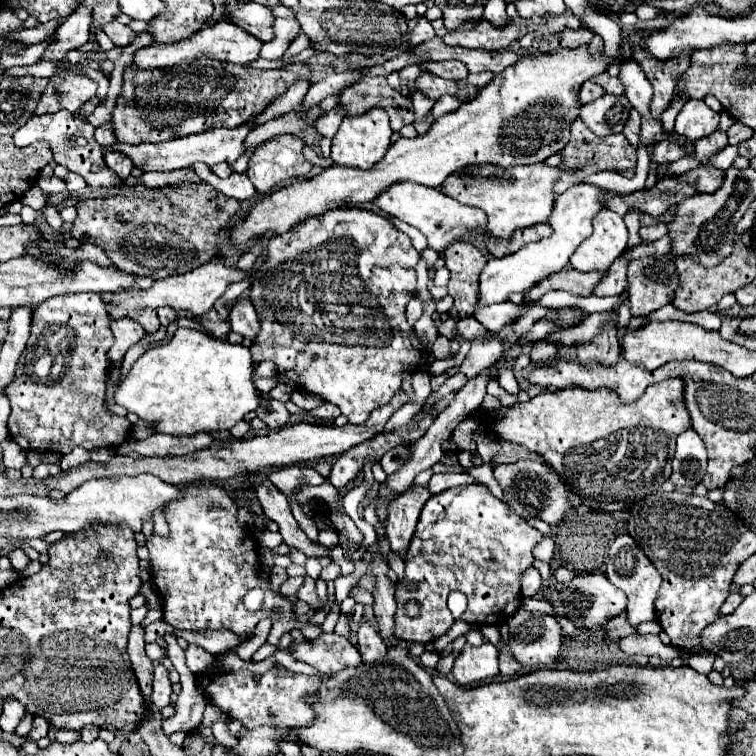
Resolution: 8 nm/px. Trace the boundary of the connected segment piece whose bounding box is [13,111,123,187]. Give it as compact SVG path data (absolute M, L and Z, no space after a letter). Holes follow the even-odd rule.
M57 111L57 113L45 113L45 115L29 117L29 121L13 133L13 143L17 147L27 147L35 141L47 141L51 151L53 151L53 159L59 165L65 165L69 171L79 173L87 181L87 185L91 185L91 187L121 185L123 181L119 177L115 177L115 173L111 173L111 169L107 169L107 165L103 161L103 149L93 139L93 131L95 131L95 127L91 123L83 123L77 115L71 115L69 111ZM75 135L83 135L89 141L89 147L75 147L73 145ZM91 147L95 147L95 149L91 149Z

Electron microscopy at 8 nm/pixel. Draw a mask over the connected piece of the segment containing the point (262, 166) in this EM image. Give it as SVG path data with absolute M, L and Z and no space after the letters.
M275 135L263 141L253 151L247 169L247 177L257 193L267 195L281 181L307 177L313 165L305 161L301 149L303 141L297 135Z

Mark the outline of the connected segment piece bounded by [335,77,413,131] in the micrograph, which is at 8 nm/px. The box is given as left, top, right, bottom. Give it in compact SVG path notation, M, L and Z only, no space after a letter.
M365 77L347 87L339 93L335 109L343 109L345 115L363 115L375 107L387 111L395 131L407 123L413 123L413 105L407 101L407 97L391 89L385 77Z

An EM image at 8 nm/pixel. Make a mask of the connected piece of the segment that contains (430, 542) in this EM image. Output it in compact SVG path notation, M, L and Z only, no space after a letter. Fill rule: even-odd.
M461 485L447 489L439 495L433 495L419 517L419 525L415 529L413 541L405 555L405 579L397 585L395 601L397 601L397 613L395 613L395 635L397 639L403 639L407 643L433 643L441 635L445 635L451 625L455 623L455 617L451 615L447 607L447 597L451 591L465 593L469 605L467 611L461 615L461 621L473 623L473 625L501 625L509 617L515 615L515 611L521 607L521 575L533 565L533 549L537 543L541 543L543 535L531 527L525 519L517 517L503 501L499 501L485 485ZM417 599L421 603L419 617L407 617L403 611L405 601Z

